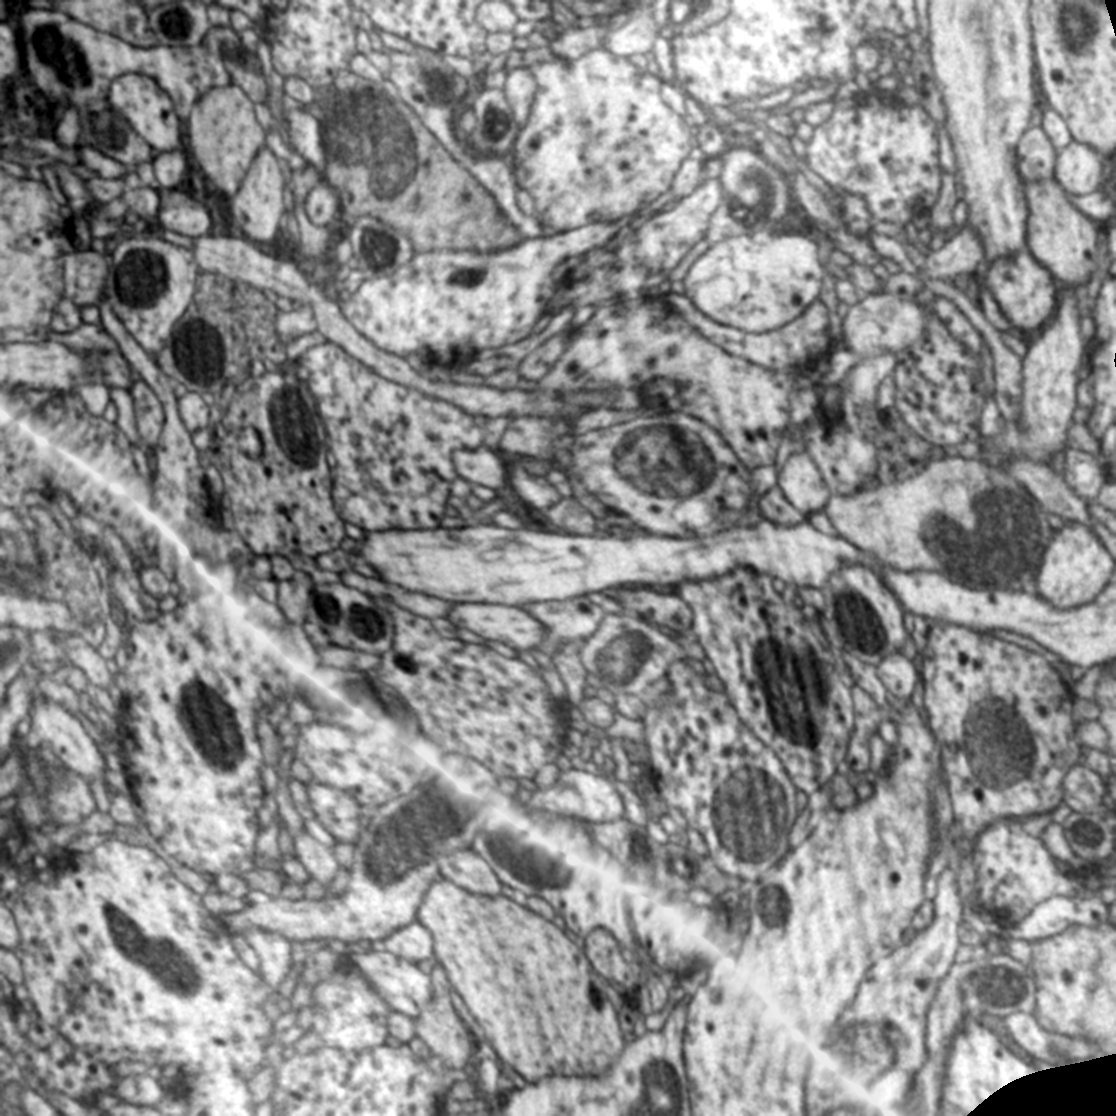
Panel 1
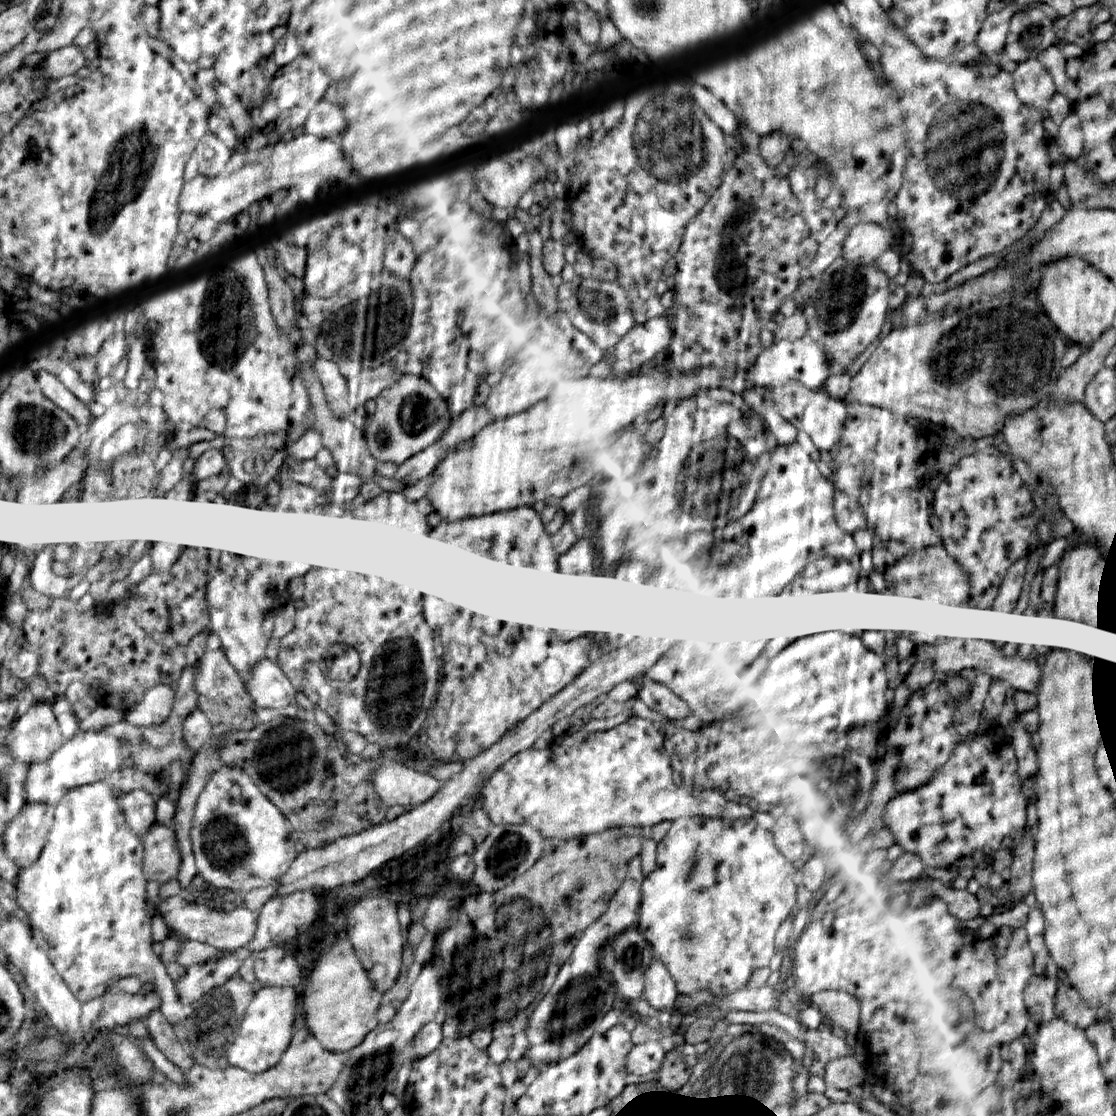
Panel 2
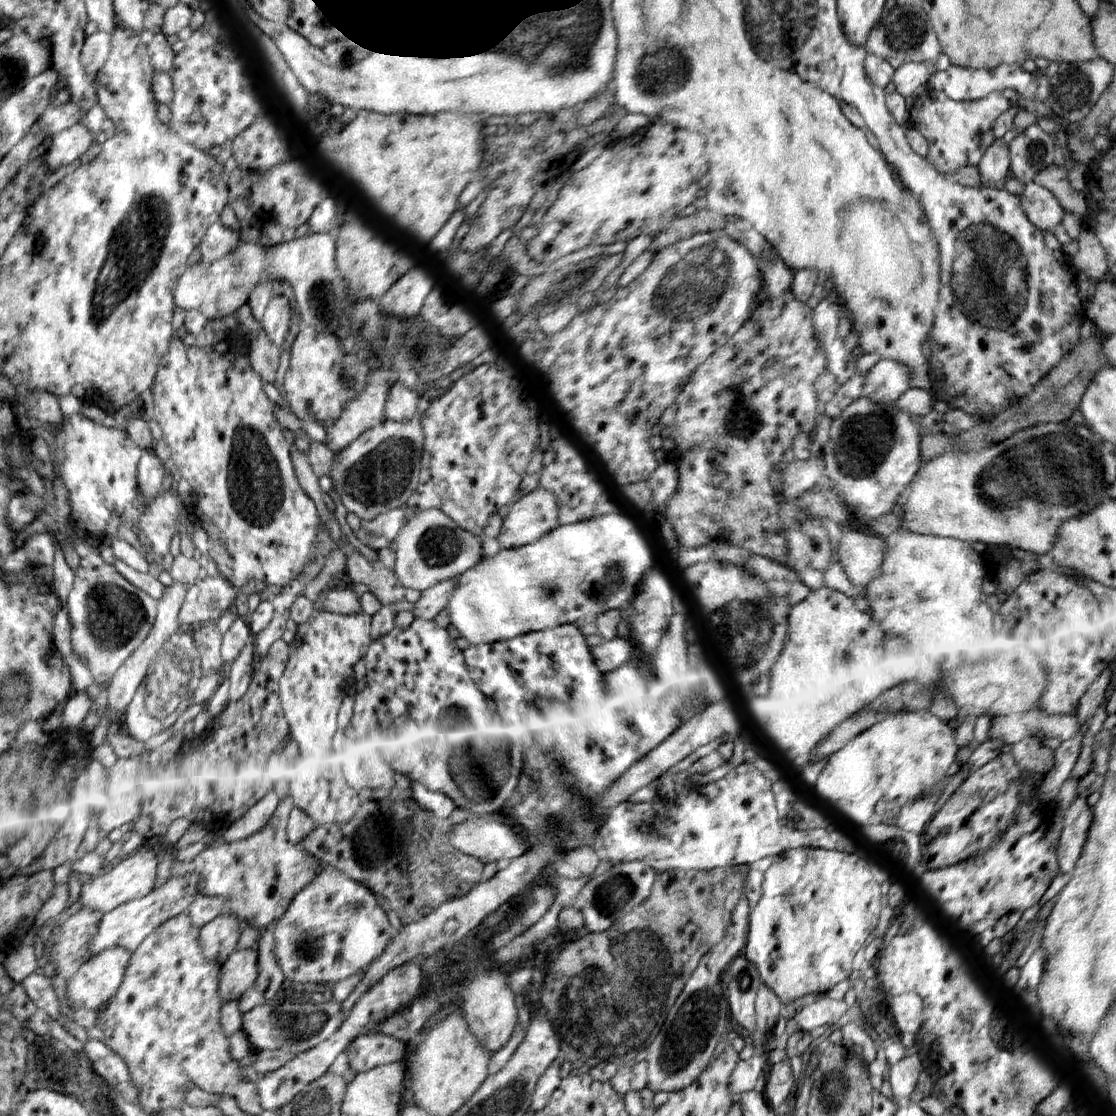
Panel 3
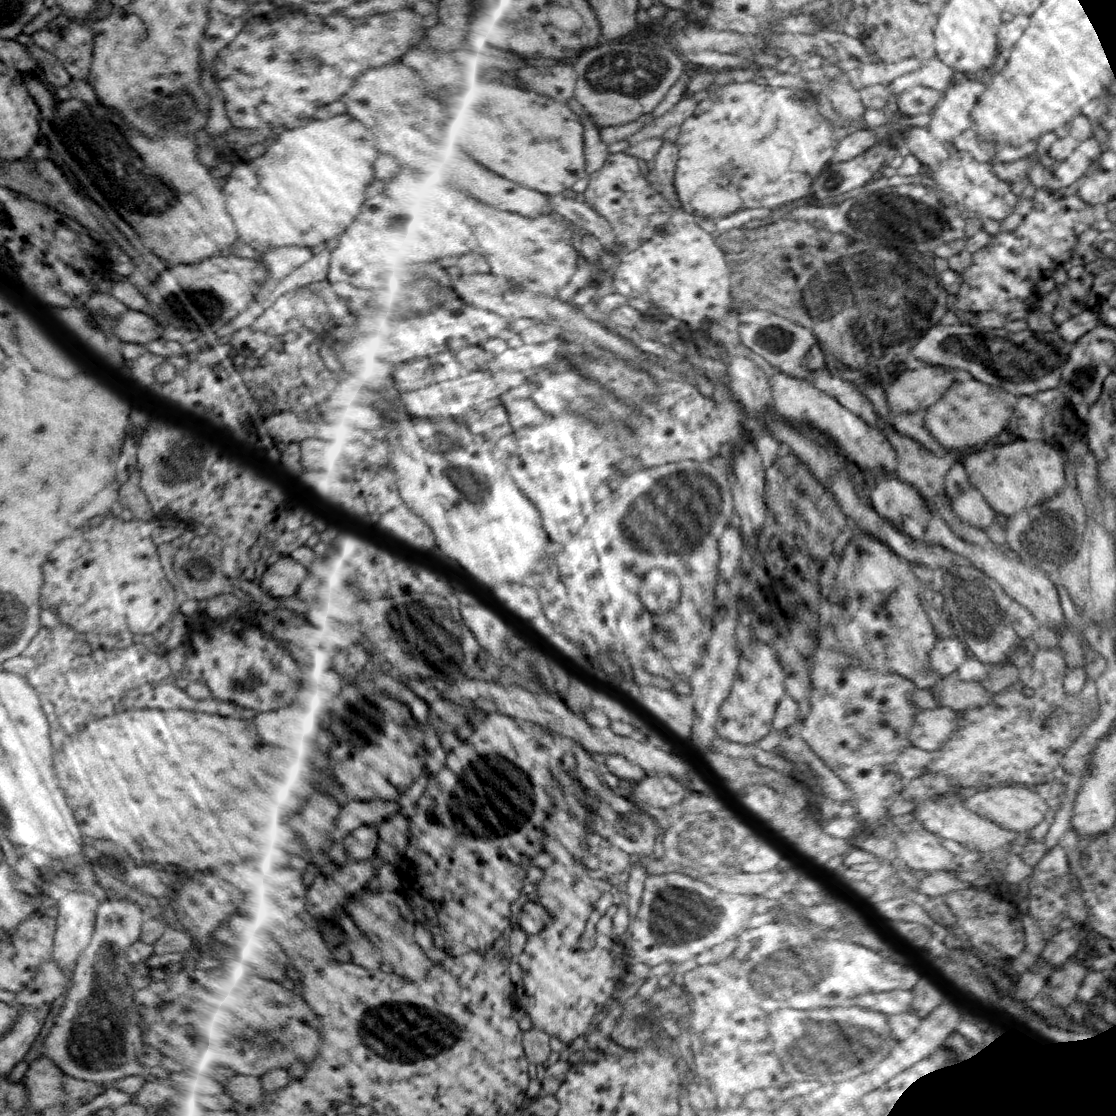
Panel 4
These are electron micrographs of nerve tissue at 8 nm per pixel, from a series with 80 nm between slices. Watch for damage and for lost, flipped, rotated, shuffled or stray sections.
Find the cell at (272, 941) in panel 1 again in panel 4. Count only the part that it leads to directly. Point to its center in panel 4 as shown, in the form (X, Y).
(364, 952)

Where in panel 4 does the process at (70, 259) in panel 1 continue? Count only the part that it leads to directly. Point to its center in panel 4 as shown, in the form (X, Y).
(961, 696)

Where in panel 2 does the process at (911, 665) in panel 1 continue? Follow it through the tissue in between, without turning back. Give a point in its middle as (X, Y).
(868, 241)

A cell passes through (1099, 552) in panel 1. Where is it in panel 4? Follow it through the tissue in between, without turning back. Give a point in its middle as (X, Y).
(4, 120)

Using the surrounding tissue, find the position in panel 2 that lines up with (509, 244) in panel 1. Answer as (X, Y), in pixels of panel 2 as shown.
(638, 824)

